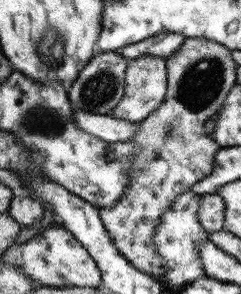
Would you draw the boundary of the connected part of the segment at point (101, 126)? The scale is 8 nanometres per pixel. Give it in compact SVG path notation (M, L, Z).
M72 103L70 107L74 111L72 117L82 131L92 133L106 142L128 141L132 135L136 135L140 125L140 122L128 122L109 115L84 112L75 108Z

